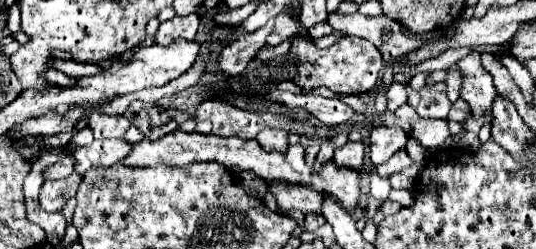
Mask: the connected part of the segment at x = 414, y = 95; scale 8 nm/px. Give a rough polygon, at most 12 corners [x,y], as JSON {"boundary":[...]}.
{"boundary":[[445,83],[409,89],[421,118],[447,119]]}

